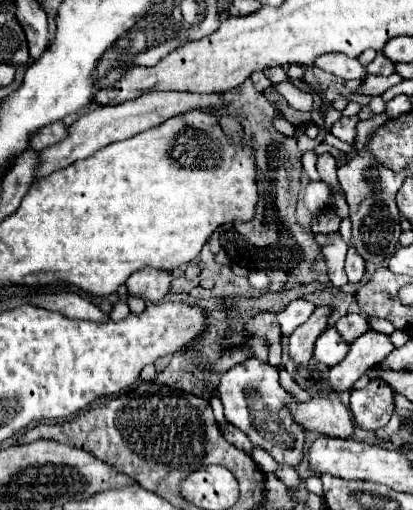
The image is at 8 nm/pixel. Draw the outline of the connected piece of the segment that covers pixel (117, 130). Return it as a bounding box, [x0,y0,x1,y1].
[38,92,222,178]

